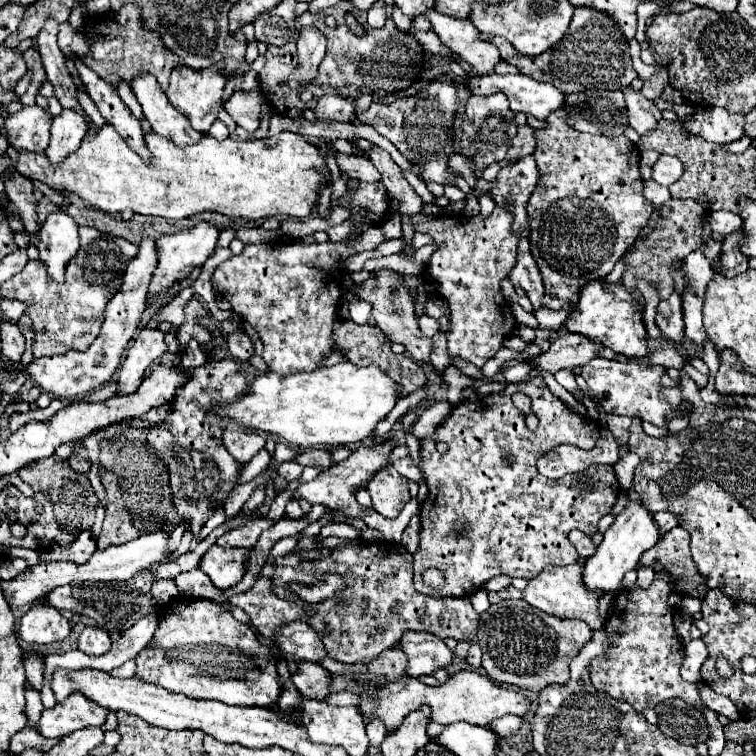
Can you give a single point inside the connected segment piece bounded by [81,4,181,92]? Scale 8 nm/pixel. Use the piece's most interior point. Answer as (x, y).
(117, 54)

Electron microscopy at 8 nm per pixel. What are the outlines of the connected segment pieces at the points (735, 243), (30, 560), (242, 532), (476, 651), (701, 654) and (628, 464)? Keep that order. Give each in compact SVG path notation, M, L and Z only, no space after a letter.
M741 230L725 236L725 240L721 242L721 258L719 258L719 262L713 264L713 266L717 266L715 270L719 274L725 274L727 278L733 278L749 268L747 256L741 254L741 250L739 250L739 240L741 240Z
M9 548L9 550L5 550L5 556L7 556L9 560L15 558L23 558L27 562L28 566L41 564L39 552L30 549Z
M251 520L249 524L245 524L243 528L237 530L229 530L227 534L223 534L221 538L217 538L219 546L225 548L235 548L235 546L243 546L243 548L253 548L259 534L267 528L271 528L273 524L269 520Z
M473 642L473 644L469 646L469 652L467 652L465 662L467 662L471 668L479 668L479 666L481 666L481 648L479 648L477 642Z
M691 640L685 646L685 660L681 668L681 676L689 682L699 682L699 668L707 660L707 648L701 640Z
M627 452L625 456L619 458L619 462L614 465L614 470L623 490L632 487L634 471L640 462L640 458L633 452Z

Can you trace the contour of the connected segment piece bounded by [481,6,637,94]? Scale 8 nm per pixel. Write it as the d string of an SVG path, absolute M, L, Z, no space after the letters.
M577 6L571 26L567 34L557 42L551 50L547 50L541 56L523 56L519 54L505 38L493 38L489 34L481 34L481 38L497 42L497 48L501 52L501 58L517 70L537 82L549 82L561 92L577 92L577 90L589 90L589 88L603 88L603 90L621 90L629 86L635 78L637 72L631 64L631 54L629 54L629 44L625 36L621 34L621 28L617 22L599 12L591 10L589 6Z

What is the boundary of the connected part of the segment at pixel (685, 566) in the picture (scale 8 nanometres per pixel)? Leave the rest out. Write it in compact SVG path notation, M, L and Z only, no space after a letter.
M681 526L665 532L657 546L643 554L639 564L651 566L653 570L665 568L675 578L675 592L679 596L703 598L707 592L705 580L697 572L697 566L689 554L689 532Z

